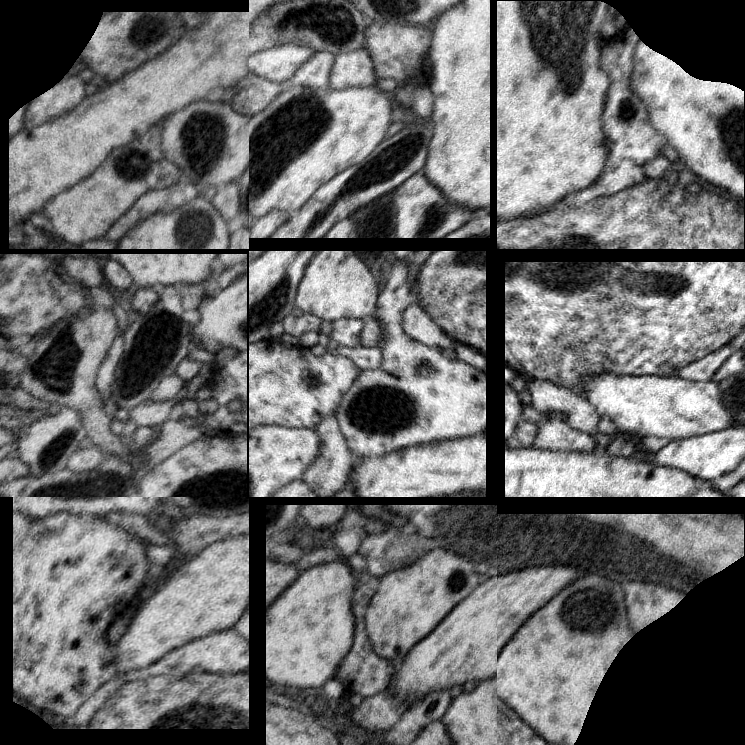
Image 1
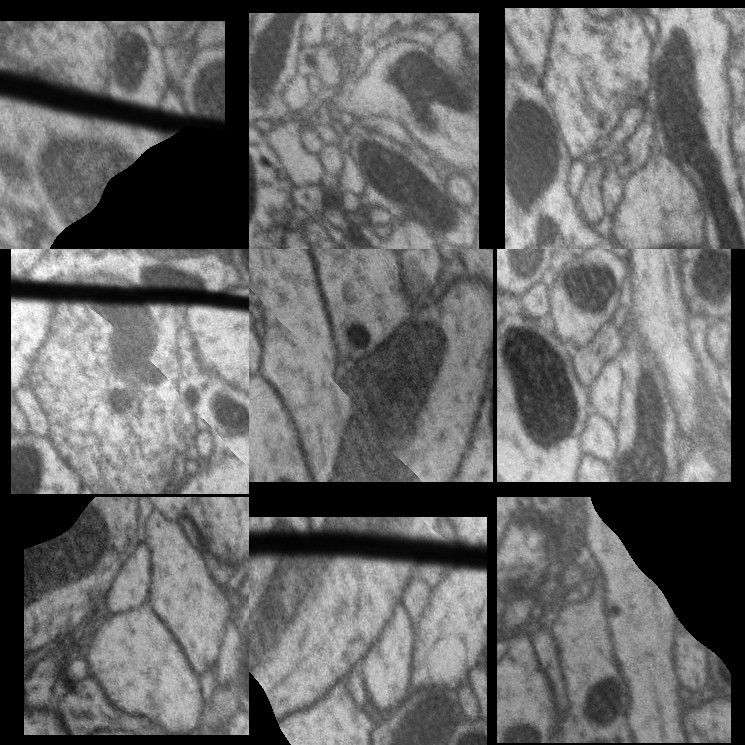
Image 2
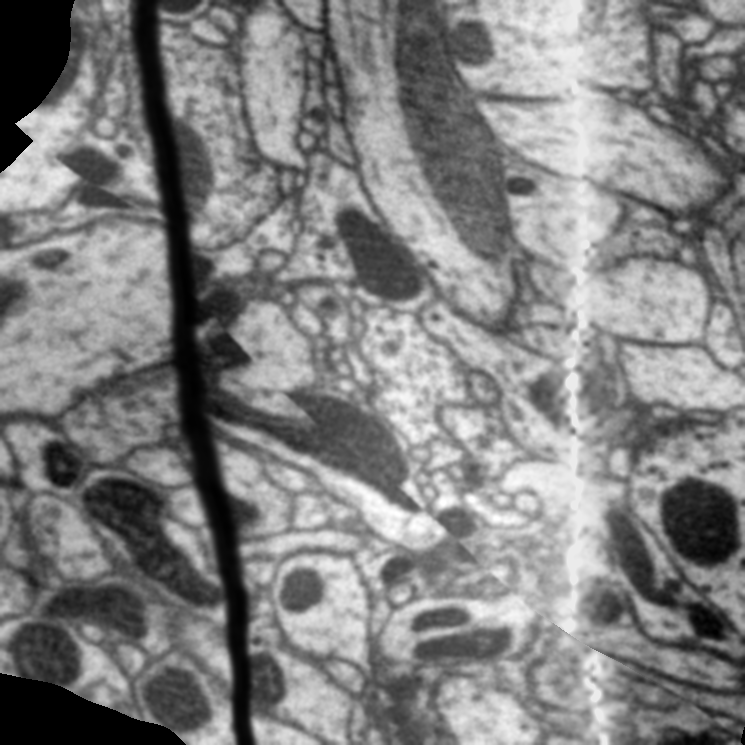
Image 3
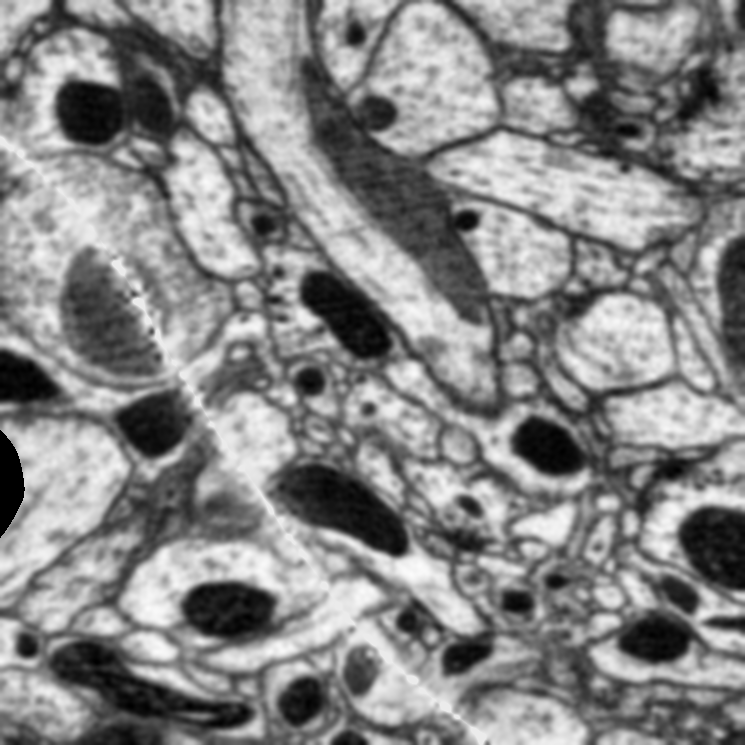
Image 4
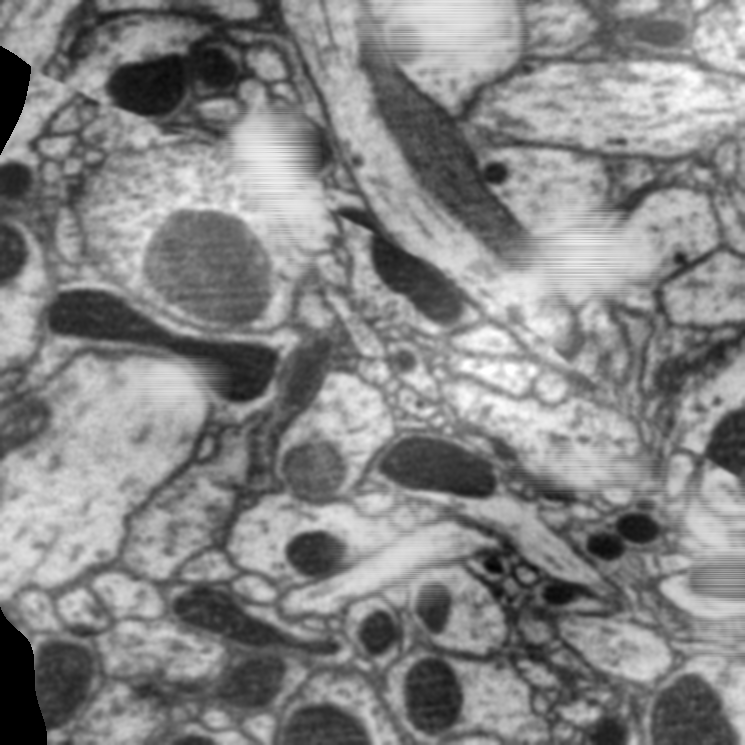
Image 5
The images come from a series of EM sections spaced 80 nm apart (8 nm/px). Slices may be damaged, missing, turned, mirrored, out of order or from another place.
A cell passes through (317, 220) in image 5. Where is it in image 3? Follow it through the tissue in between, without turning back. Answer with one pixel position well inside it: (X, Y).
(270, 46)

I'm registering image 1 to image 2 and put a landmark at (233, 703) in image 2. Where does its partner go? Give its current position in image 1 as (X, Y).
(300, 531)

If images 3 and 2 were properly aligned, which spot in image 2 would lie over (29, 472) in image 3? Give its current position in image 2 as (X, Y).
(158, 72)

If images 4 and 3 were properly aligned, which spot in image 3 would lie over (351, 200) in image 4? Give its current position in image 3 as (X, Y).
(405, 127)

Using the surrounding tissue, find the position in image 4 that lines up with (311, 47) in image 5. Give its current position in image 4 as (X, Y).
(257, 123)

